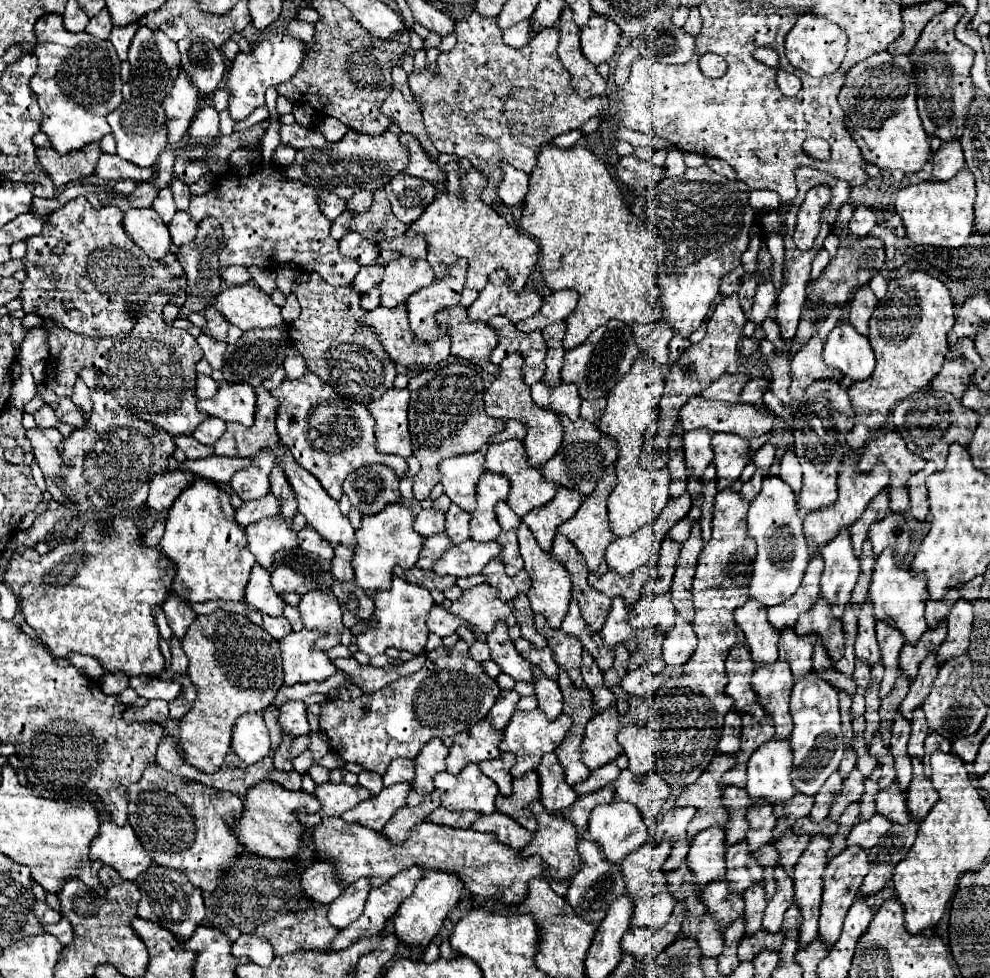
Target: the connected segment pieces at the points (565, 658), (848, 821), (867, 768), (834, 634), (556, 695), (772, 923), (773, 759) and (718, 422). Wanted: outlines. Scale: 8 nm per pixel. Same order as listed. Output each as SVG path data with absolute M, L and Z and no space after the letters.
M535 615L535 626L548 638L548 646L554 650L556 660L560 666L564 666L574 680L576 686L582 686L582 674L580 674L580 664L582 664L582 648L578 646L576 638L570 638L568 634L562 634L562 630L545 628L546 618L542 615Z
M854 802L850 808L844 810L844 814L840 816L840 828L838 828L838 834L848 834L852 830L852 826L858 822L858 816L860 816L860 802Z
M862 746L858 750L858 764L856 764L856 768L862 770L862 774L868 778L872 774L872 770L874 770L876 764L878 764L878 760L874 760L874 756L868 752L868 746Z
M818 598L818 602L804 614L800 614L794 630L798 634L810 634L816 632L822 636L824 646L830 654L832 660L840 660L844 654L844 634L842 634L842 624L832 616L832 606L824 600Z
M534 666L532 672L534 672L534 684L536 684L534 694L538 698L538 708L544 710L550 720L554 720L556 716L562 714L562 692L558 690L558 682L546 678L542 670L538 670L538 666Z
M782 866L774 868L774 880L778 884L776 894L770 898L766 912L764 912L764 922L762 922L762 928L768 932L780 930L784 912L790 906L790 902L794 900L794 880L790 878L790 874Z
M770 738L770 742L764 742L748 760L748 782L746 782L746 792L750 798L756 802L758 798L766 798L772 804L790 800L796 790L790 784L790 766L792 766L792 756L794 752L790 750L790 742L784 738Z
M694 394L686 400L686 404L680 408L680 420L682 420L684 432L690 432L694 428L708 428L710 432L732 432L746 440L758 438L770 432L774 426L774 416L770 414L770 410L764 410L764 408L760 410L754 404L744 404L744 402L730 404L720 400L708 400L708 398L702 398L700 394Z

